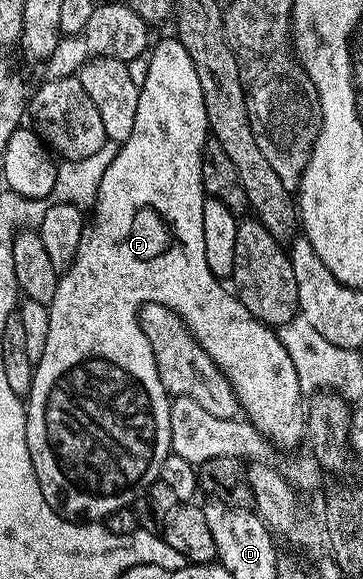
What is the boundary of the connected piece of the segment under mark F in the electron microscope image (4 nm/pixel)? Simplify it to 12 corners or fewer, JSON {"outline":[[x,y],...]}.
{"outline":[[154,42],[34,362],[41,495],[102,522],[159,480],[119,361],[169,307],[276,450],[305,437],[279,334],[205,263],[205,99]]}

